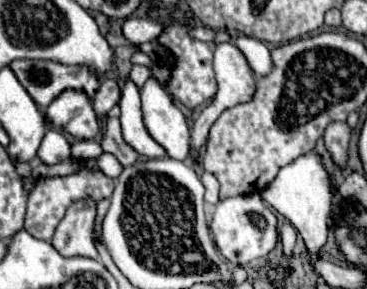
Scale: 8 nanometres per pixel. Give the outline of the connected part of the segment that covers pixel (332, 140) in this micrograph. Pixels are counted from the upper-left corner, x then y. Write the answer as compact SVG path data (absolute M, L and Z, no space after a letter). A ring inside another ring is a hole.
M331 123L327 129L325 129L325 147L327 151L331 153L331 159L333 163L337 165L337 169L345 169L347 167L347 149L349 149L349 127L345 123Z

